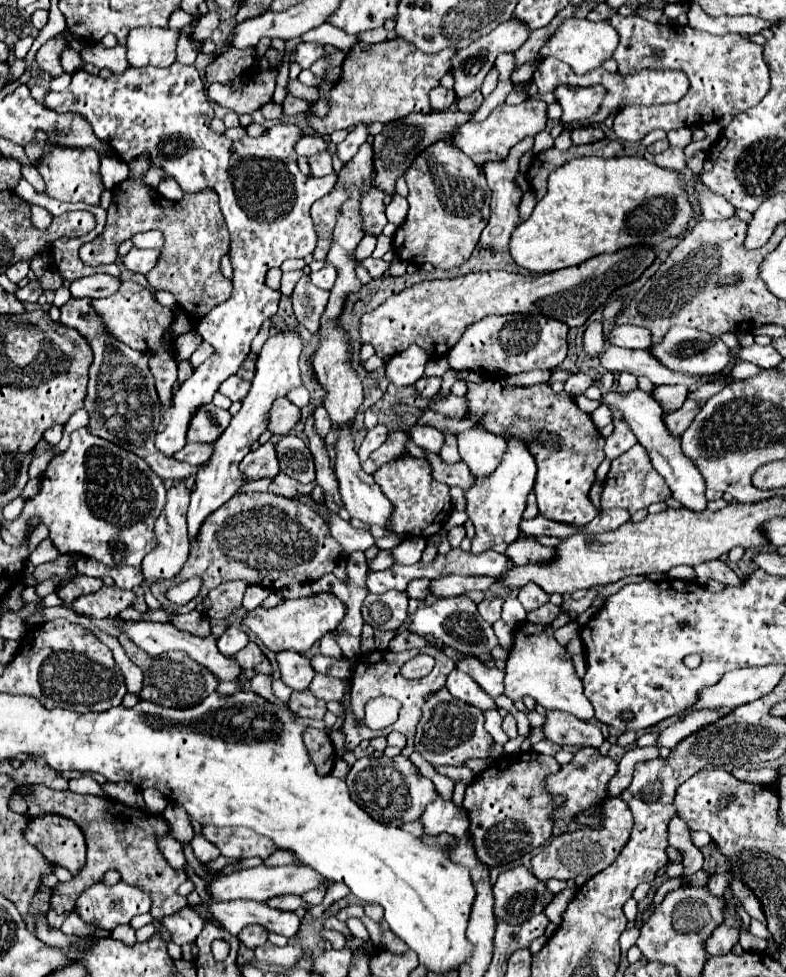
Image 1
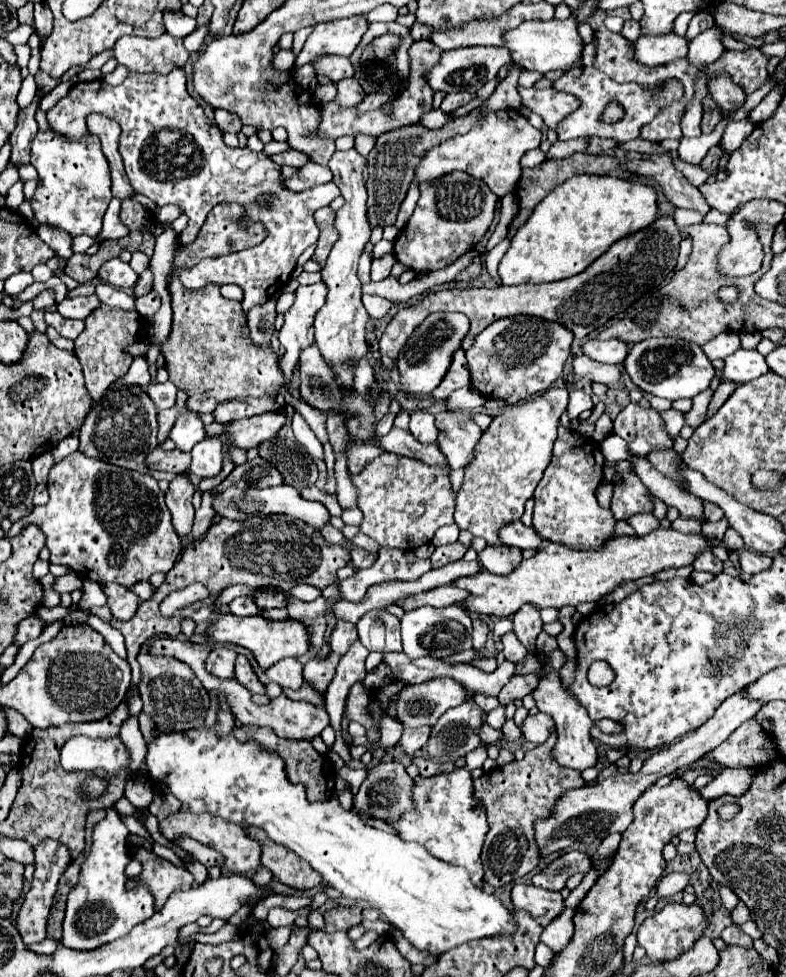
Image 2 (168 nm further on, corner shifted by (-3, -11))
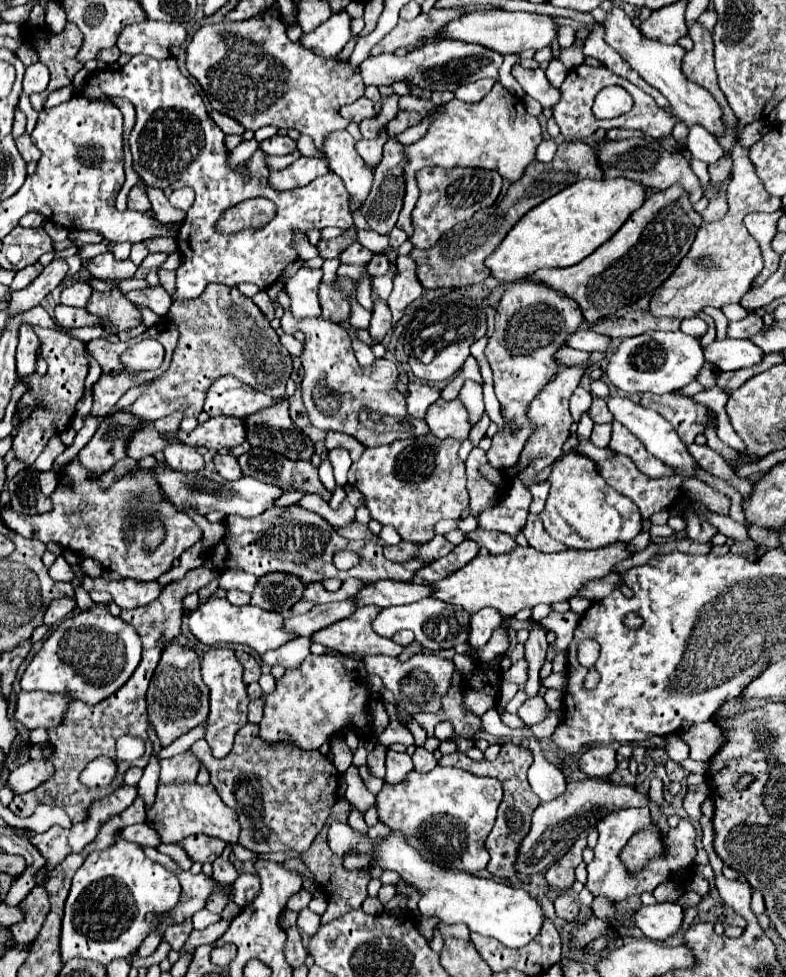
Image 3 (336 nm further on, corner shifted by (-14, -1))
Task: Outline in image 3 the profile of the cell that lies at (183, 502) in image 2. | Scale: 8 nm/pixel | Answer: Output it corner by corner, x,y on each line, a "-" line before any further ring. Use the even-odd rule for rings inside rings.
168,444
164,448
164,458
172,468
178,470
202,470
204,468
204,458
196,452
194,446
188,444

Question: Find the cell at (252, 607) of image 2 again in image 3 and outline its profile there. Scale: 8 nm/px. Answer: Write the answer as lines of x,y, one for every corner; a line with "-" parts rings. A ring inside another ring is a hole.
236,588
226,590
226,598
228,598
232,604
236,604
236,606
246,606
246,604
250,604
250,594
246,594
246,592
242,592
242,590
236,590

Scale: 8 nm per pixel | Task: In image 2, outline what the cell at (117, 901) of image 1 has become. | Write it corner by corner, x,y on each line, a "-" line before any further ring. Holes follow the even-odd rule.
115,808
105,810
107,816
93,830
93,846
89,858
83,862
79,884
67,898
67,912
63,922
63,944
73,950
93,950
101,944
117,940
131,932
137,924
149,920
155,912
153,896
147,888
127,890
125,866
129,864
127,836
121,814

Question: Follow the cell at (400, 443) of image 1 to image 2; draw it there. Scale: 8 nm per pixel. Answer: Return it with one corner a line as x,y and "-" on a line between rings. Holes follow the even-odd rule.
353,444
353,448
349,448
349,470
351,474
359,474
373,458
381,456
385,450
383,448
377,448
377,446
357,446

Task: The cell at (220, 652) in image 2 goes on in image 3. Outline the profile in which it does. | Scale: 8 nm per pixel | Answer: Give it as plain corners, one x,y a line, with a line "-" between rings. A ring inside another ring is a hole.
210,648
202,656
202,680
210,688
210,714
206,720
206,742
214,758
224,758
232,750
236,732
246,724
248,694
242,682
242,666
230,648

